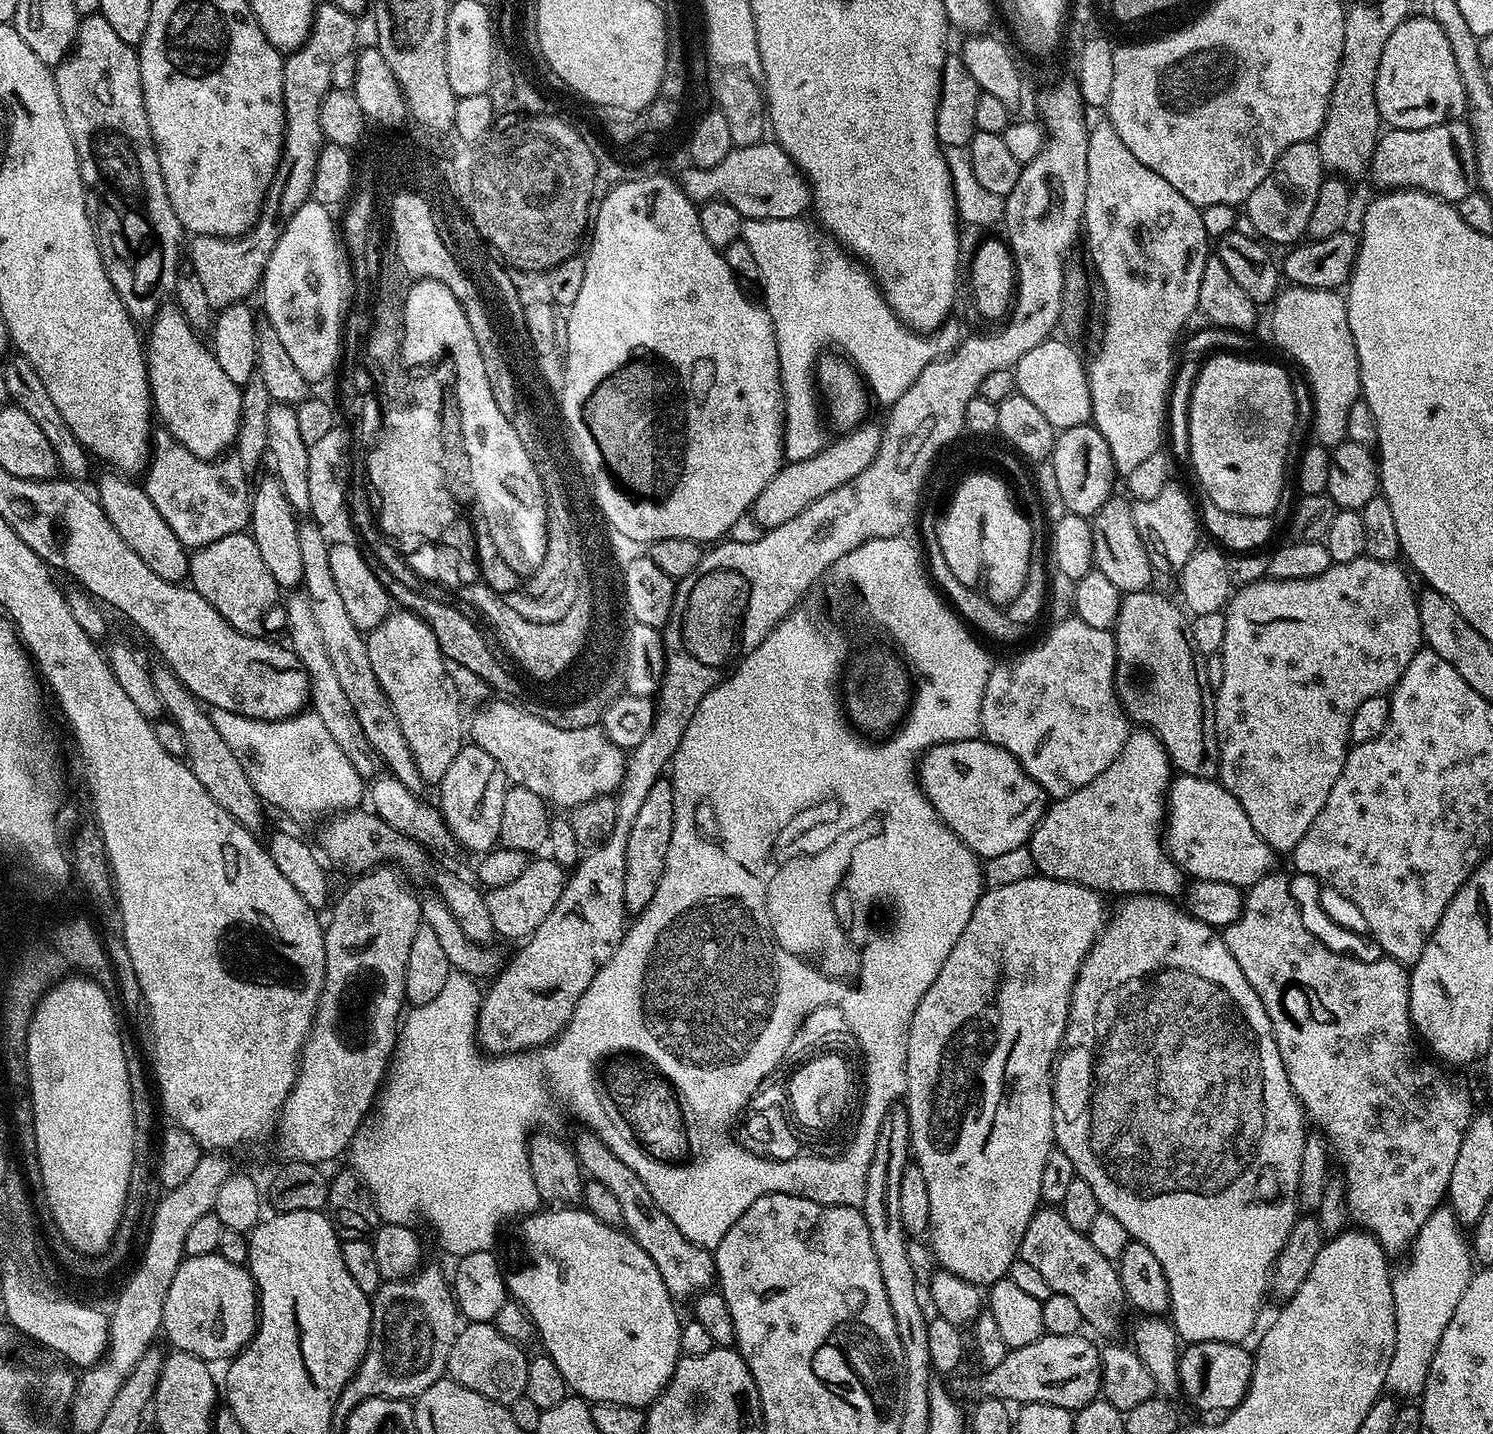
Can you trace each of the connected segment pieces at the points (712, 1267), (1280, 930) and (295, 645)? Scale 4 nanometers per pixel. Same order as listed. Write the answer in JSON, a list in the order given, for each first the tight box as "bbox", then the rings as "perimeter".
[{"bbox":[574,1130,717,1302],"perimeter":[[[583,1130],[574,1139],[576,1157],[581,1169],[588,1180],[602,1182],[602,1186],[607,1186],[616,1195],[618,1203],[622,1209],[624,1228],[629,1236],[650,1254],[650,1262],[658,1266],[658,1274],[662,1274],[662,1282],[666,1282],[666,1290],[672,1296],[673,1301],[685,1302],[709,1291],[717,1283],[716,1278],[716,1257],[711,1251],[686,1238],[670,1218],[666,1218],[666,1210],[654,1202],[654,1197],[650,1195],[650,1190],[646,1190],[646,1182],[626,1166],[614,1154],[612,1145],[600,1137],[599,1132]]]},{"bbox":[1222,870,1474,1254],"perimeter":[[[1279,870],[1269,872],[1257,884],[1253,884],[1244,896],[1244,909],[1240,911],[1239,918],[1230,927],[1223,929],[1222,935],[1230,954],[1234,954],[1234,962],[1242,966],[1242,974],[1246,974],[1246,982],[1254,986],[1254,994],[1258,994],[1262,1006],[1266,1006],[1266,1014],[1272,1023],[1272,1033],[1276,1039],[1278,1054],[1282,1058],[1282,1066],[1286,1070],[1286,1078],[1290,1078],[1290,1086],[1300,1100],[1300,1105],[1304,1107],[1305,1117],[1311,1123],[1313,1120],[1316,1123],[1313,1125],[1328,1137],[1331,1151],[1335,1155],[1337,1152],[1341,1162],[1344,1163],[1342,1175],[1348,1189],[1349,1217],[1355,1223],[1357,1220],[1360,1223],[1357,1225],[1363,1231],[1376,1236],[1385,1252],[1404,1254],[1411,1249],[1412,1241],[1416,1239],[1418,1230],[1422,1230],[1426,1218],[1430,1218],[1430,1214],[1434,1214],[1434,1210],[1445,1203],[1450,1186],[1450,1173],[1454,1171],[1458,1149],[1462,1147],[1462,1138],[1474,1115],[1472,1096],[1468,1093],[1467,1086],[1458,1077],[1448,1073],[1451,1071],[1447,1067],[1436,1062],[1423,1064],[1422,1061],[1416,1060],[1417,1041],[1414,1039],[1414,1029],[1410,1018],[1409,969],[1396,960],[1387,958],[1366,962],[1360,961],[1354,955],[1331,952],[1302,924],[1302,915],[1299,914],[1299,908],[1291,896],[1290,884],[1289,877],[1283,876]]]},{"bbox":[288,594,382,778],"perimeter":[[[303,594],[289,596],[292,596],[288,600],[288,636],[292,639],[290,647],[296,653],[296,657],[299,658],[300,667],[308,675],[308,695],[310,697],[311,711],[315,712],[318,718],[322,718],[322,723],[327,727],[327,732],[331,733],[331,737],[338,742],[339,749],[346,754],[350,764],[354,766],[354,770],[363,778],[375,777],[382,768],[380,756],[372,749],[370,742],[366,742],[366,734],[362,734],[362,726],[358,726],[358,718],[352,713],[350,701],[346,699],[346,694],[334,674],[334,666],[330,663],[330,657],[326,655],[326,646],[322,646],[322,634],[318,630],[318,622],[314,622],[314,610],[310,610],[308,597]]]}]

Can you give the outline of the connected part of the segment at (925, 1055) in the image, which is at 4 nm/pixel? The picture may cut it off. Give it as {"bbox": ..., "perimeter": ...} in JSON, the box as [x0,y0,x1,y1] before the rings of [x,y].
{"bbox":[906,874,1106,1286],"perimeter":[[[1039,874],[1022,878],[1022,882],[1013,882],[1011,886],[988,888],[981,896],[978,906],[974,906],[974,914],[970,914],[970,922],[966,922],[962,938],[958,938],[954,950],[950,950],[950,958],[946,958],[938,978],[930,986],[930,990],[926,990],[922,1002],[918,1004],[918,1010],[914,1012],[908,1035],[906,1093],[906,1107],[912,1135],[910,1152],[914,1162],[919,1165],[926,1177],[926,1190],[930,1193],[930,1237],[932,1236],[930,1247],[935,1256],[935,1263],[943,1271],[971,1284],[991,1286],[1007,1277],[1010,1266],[1018,1259],[1022,1234],[1026,1234],[1026,1226],[1030,1226],[1030,1218],[1041,1203],[1042,1166],[1046,1162],[1046,1154],[1050,1154],[1054,1147],[1052,1134],[1054,1065],[1064,1043],[1064,1031],[1068,1025],[1068,1015],[1072,1005],[1072,991],[1080,967],[1086,954],[1106,927],[1104,900],[1105,897],[1095,892],[1093,888]]]}

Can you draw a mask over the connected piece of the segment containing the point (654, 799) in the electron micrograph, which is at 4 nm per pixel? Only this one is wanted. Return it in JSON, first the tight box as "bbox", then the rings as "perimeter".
{"bbox":[624,778,675,914],"perimeter":[[[661,778],[654,782],[654,786],[650,786],[650,794],[646,794],[646,802],[642,802],[642,810],[638,810],[638,818],[634,820],[626,844],[624,905],[629,914],[644,912],[646,906],[650,906],[650,898],[654,898],[654,890],[658,890],[658,882],[666,866],[666,850],[670,842],[670,834],[674,834],[675,805],[671,779]]]}

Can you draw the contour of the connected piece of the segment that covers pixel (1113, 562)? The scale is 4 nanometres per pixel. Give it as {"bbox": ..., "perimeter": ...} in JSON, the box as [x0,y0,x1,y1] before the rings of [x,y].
{"bbox":[1091,494,1154,594],"perimeter":[[[1113,494],[1108,501],[1091,517],[1092,537],[1094,538],[1095,571],[1106,574],[1114,586],[1122,594],[1142,592],[1153,587],[1154,569],[1146,554],[1146,546],[1142,546],[1142,538],[1138,534],[1138,526],[1134,526],[1132,504],[1124,501],[1120,494]]]}

